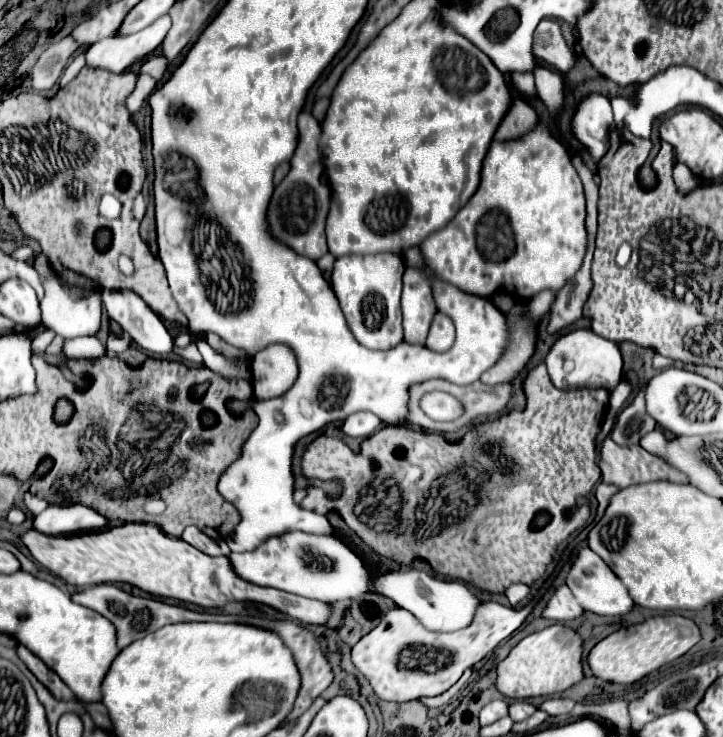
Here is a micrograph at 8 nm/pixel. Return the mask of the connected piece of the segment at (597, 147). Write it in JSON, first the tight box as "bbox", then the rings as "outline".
{"bbox":[572,92,614,164],"outline":[[[592,92],[584,96],[572,116],[572,134],[588,150],[598,164],[610,148],[610,132],[614,130],[612,106],[606,96]]]}

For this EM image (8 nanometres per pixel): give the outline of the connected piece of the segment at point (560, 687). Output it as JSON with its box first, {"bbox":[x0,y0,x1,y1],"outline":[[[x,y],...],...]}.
{"bbox":[496,624,584,698],"outline":[[[562,624],[548,626],[540,632],[534,632],[520,640],[508,658],[498,662],[498,680],[496,688],[508,698],[536,698],[536,696],[552,696],[562,694],[584,678],[582,672],[582,636]]]}

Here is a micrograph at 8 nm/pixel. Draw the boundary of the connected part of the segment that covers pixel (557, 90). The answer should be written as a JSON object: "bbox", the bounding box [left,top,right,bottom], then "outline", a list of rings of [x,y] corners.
{"bbox":[534,66,564,116],"outline":[[[536,66],[534,68],[534,78],[536,78],[536,90],[538,90],[540,98],[546,102],[552,116],[558,116],[558,110],[562,108],[562,100],[564,100],[560,74],[550,70],[550,68]]]}

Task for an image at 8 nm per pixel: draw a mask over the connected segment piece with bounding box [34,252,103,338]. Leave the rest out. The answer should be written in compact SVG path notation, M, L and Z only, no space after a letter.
M38 254L34 258L34 268L38 270L42 284L44 284L44 300L40 302L42 306L42 318L44 318L44 326L54 330L58 336L64 338L74 338L74 336L90 336L96 334L100 328L100 318L102 318L102 296L97 290L86 290L78 286L72 286L56 276L56 272L52 270L48 256L46 254Z

